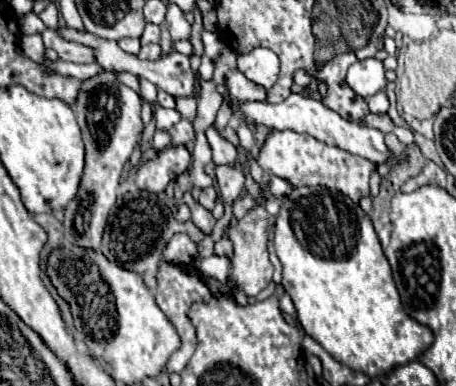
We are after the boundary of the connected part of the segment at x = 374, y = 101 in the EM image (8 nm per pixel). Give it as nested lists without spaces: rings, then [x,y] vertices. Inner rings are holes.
[[[379,91],[373,97],[369,97],[369,109],[371,109],[371,113],[387,113],[387,109],[389,109],[387,93]]]

